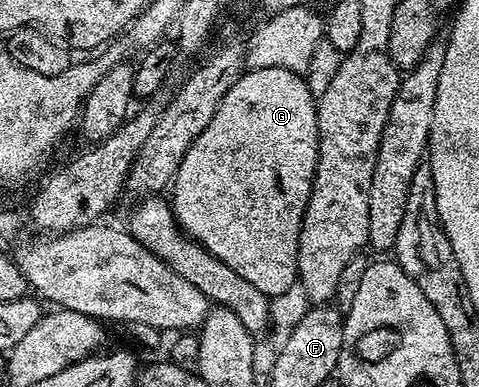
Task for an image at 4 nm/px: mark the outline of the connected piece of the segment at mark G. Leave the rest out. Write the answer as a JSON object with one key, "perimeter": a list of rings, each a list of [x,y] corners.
{"perimeter":[[[282,67],[249,69],[247,72],[241,73],[236,83],[226,92],[226,96],[222,96],[210,124],[206,124],[206,128],[202,128],[200,135],[193,140],[190,148],[182,156],[182,164],[170,187],[172,214],[176,217],[176,222],[180,225],[181,230],[189,238],[199,242],[201,246],[205,246],[211,254],[216,254],[218,260],[222,260],[222,264],[234,268],[234,272],[238,272],[238,276],[242,276],[242,280],[250,280],[250,284],[254,284],[254,288],[258,288],[258,292],[268,295],[269,299],[278,297],[298,282],[296,276],[298,236],[300,235],[302,216],[306,212],[310,200],[312,181],[316,175],[318,144],[320,143],[320,133],[316,123],[317,99],[314,97],[314,90],[312,94],[311,88],[303,80],[304,78],[299,73],[288,71]]]}

